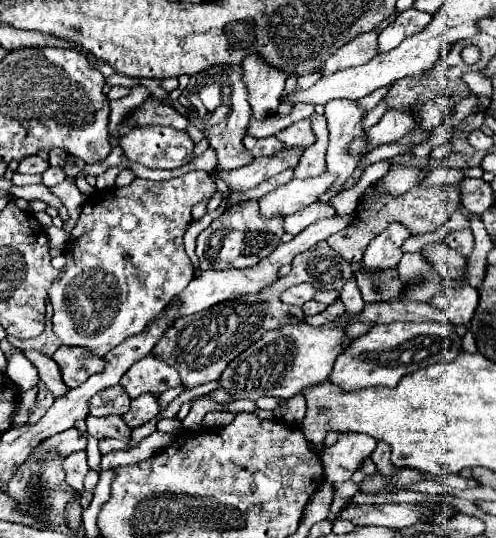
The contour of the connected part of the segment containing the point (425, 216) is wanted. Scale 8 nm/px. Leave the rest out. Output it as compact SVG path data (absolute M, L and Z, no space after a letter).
M424 178L412 190L400 194L400 196L390 196L390 194L364 194L360 198L358 208L354 210L352 222L342 230L332 236L328 236L328 246L336 250L342 258L348 262L360 262L364 256L366 246L370 244L372 238L376 238L390 222L402 222L412 234L426 234L426 232L436 232L452 212L456 212L462 204L462 194L460 186L426 186Z

